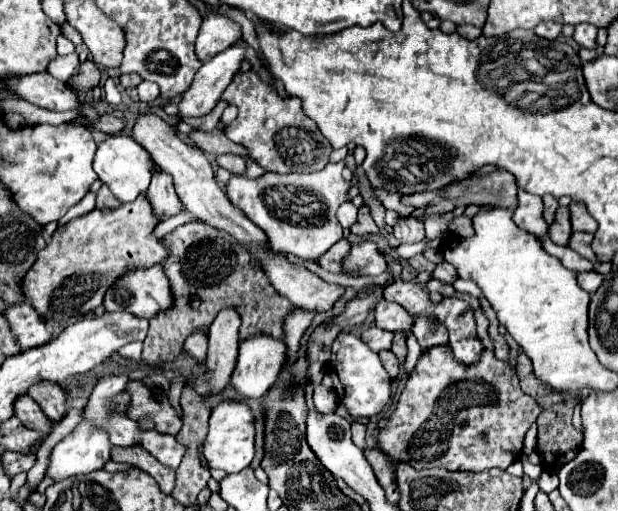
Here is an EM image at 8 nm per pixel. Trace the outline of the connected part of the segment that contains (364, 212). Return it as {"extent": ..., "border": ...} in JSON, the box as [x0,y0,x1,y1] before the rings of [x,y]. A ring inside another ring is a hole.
{"extent":[350,206,380,236],"border":[[[362,206],[360,210],[358,210],[358,222],[350,228],[356,236],[368,236],[368,234],[378,234],[380,232],[380,228],[374,224],[374,220],[372,220],[372,216],[370,216],[370,210],[368,210],[368,206]]]}

